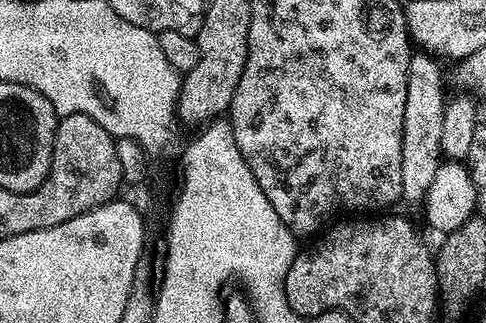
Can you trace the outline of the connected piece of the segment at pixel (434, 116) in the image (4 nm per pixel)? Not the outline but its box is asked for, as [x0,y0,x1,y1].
[402,53,446,204]

